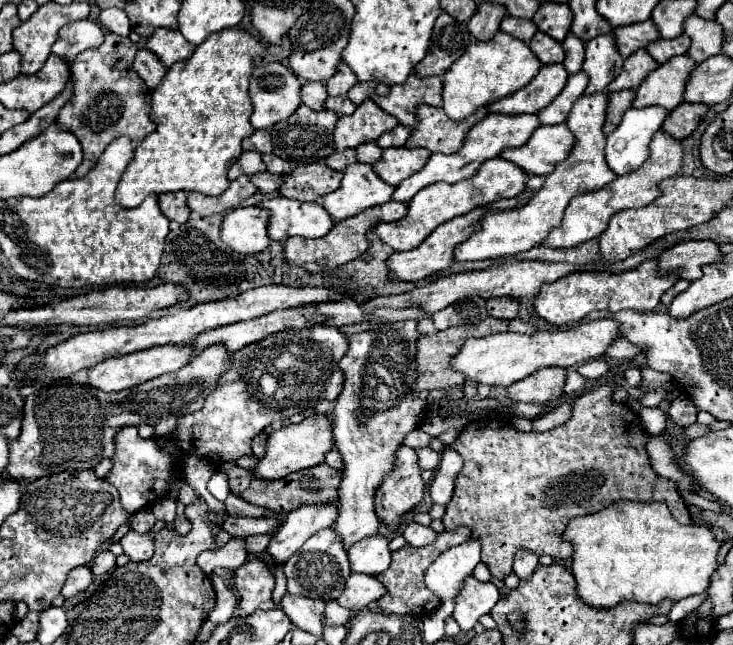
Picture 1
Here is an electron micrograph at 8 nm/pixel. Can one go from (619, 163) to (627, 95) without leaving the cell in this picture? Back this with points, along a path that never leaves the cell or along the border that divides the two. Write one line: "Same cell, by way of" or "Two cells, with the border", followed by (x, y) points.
Two cells, with the border (607, 135), (611, 134), (618, 127), (624, 112), (631, 107)

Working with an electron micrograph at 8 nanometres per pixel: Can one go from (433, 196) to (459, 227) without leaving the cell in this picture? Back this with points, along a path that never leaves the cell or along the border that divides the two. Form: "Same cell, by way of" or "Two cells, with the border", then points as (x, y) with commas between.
Two cells, with the border (395, 251), (405, 252), (413, 250), (420, 246), (438, 226), (458, 216), (465, 216), (468, 212), (472, 212), (472, 210), (482, 208)

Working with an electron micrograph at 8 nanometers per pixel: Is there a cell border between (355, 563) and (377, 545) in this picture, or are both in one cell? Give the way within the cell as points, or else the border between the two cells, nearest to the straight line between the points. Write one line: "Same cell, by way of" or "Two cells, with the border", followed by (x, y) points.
Same cell, by way of (367, 557)

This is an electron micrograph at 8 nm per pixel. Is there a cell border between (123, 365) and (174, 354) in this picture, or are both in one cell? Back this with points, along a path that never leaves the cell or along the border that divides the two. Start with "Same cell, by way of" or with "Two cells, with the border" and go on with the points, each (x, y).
Same cell, by way of (123, 367)

